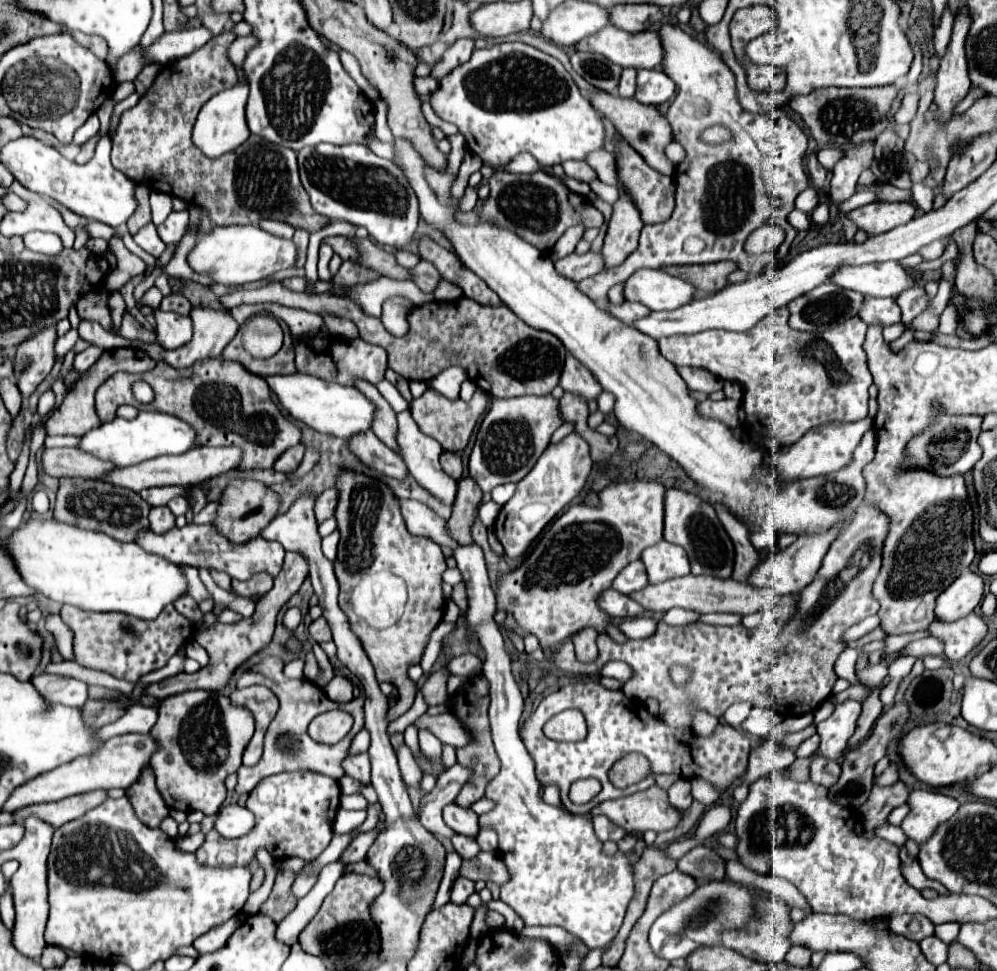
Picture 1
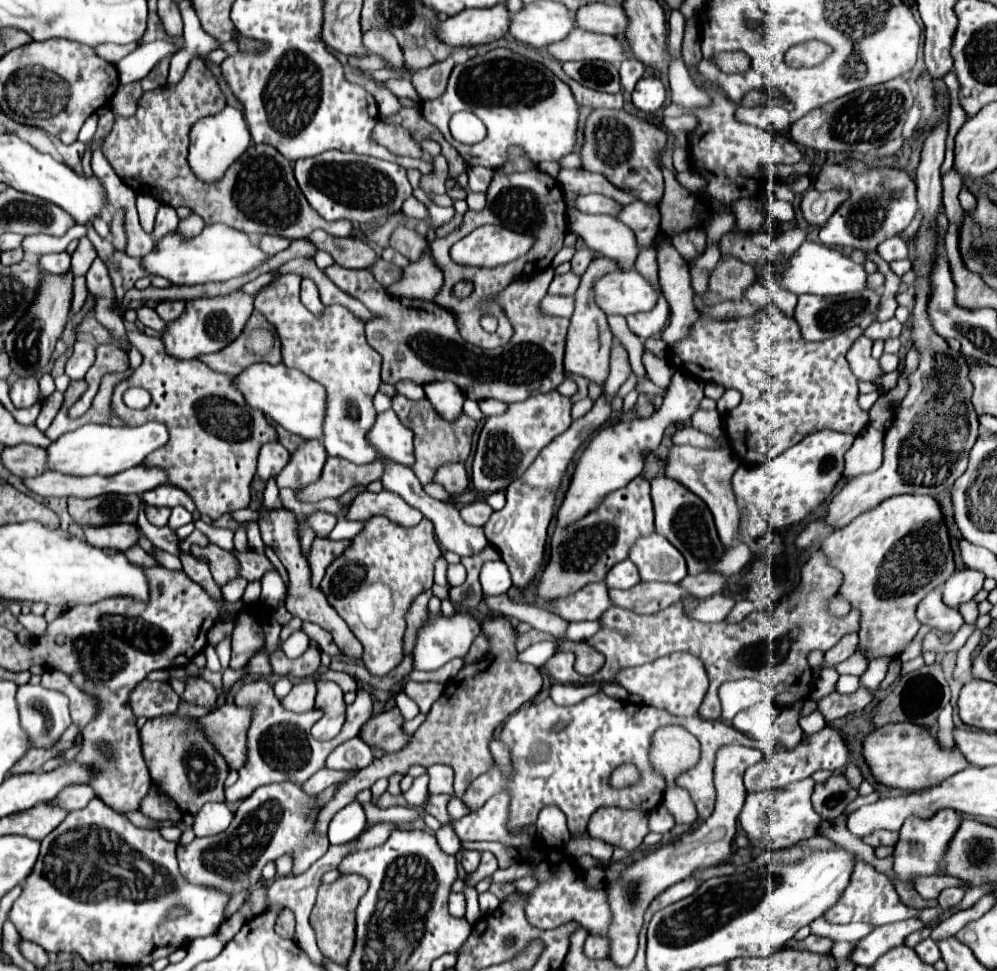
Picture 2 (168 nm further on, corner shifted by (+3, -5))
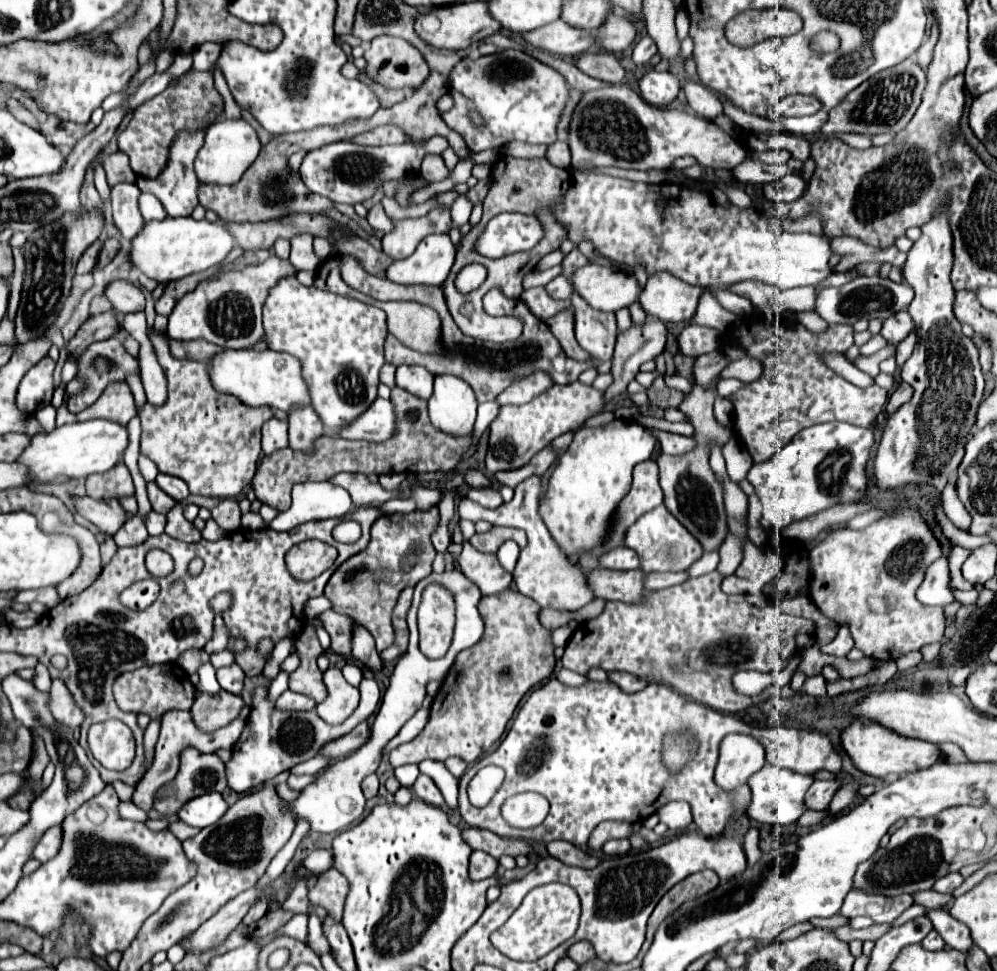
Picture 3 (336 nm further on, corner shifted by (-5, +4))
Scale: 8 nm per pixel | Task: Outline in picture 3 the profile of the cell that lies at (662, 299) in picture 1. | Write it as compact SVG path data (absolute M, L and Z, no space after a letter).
M588 262L570 276L572 288L594 310L616 312L630 306L640 296L638 280L632 272Z

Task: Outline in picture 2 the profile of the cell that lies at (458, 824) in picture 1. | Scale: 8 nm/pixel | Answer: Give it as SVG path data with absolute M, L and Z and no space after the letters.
M434 795L434 799L430 799L430 803L424 807L430 815L434 815L440 823L448 823L450 815L448 815L448 801L450 795Z

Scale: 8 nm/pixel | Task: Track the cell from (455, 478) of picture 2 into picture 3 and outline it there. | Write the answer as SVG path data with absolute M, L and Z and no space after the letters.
M470 470L470 472L466 474L466 482L468 482L472 488L484 488L484 486L490 486L490 484L492 484L492 480L490 480L486 474L482 474L480 470Z

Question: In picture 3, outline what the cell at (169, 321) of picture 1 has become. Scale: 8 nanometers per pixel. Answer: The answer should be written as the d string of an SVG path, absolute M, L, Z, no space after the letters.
M114 280L106 286L104 294L108 296L108 300L112 302L114 310L118 310L118 314L130 314L136 310L144 310L144 292L130 284L128 280Z

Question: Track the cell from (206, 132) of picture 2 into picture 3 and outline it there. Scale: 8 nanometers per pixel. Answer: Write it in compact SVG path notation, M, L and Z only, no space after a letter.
M222 118L208 128L204 146L196 156L194 168L196 168L198 182L200 184L236 184L246 172L246 168L256 160L258 152L260 152L258 136L244 118L240 120Z

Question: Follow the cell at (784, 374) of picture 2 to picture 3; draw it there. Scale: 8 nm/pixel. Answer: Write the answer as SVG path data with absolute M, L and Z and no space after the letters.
M746 322L738 326L734 332L734 342L748 352L750 358L756 358L764 364L764 372L758 380L744 384L738 392L728 396L728 400L734 404L734 430L740 434L740 438L746 444L746 450L750 452L754 462L764 462L772 458L782 446L786 446L800 430L820 424L820 422L830 422L830 420L842 420L850 422L854 426L862 428L874 428L876 426L876 416L882 412L888 392L880 386L870 386L870 388L858 388L832 372L824 362L820 360L820 352L846 352L854 344L854 330L852 326L830 326L824 334L812 334L808 332L802 324L792 324L792 326L772 326L768 322Z

